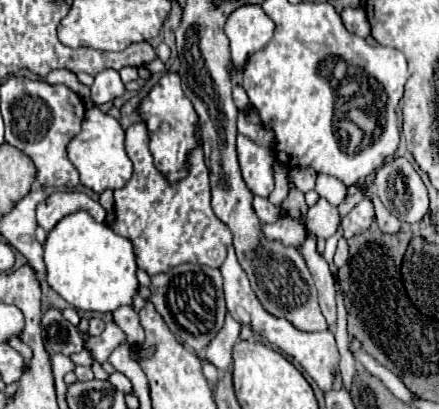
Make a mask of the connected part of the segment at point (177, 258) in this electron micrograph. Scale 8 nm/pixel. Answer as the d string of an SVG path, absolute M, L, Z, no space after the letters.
M141 120L127 128L125 150L135 170L131 180L121 190L115 190L113 230L133 242L137 264L149 276L167 272L167 268L185 262L219 268L227 258L227 248L231 246L231 230L211 210L209 172L201 150L201 134L195 132L195 136L199 136L199 148L189 152L189 174L183 180L177 180L175 192L175 188L153 164L153 156L149 152L147 124L143 124Z

